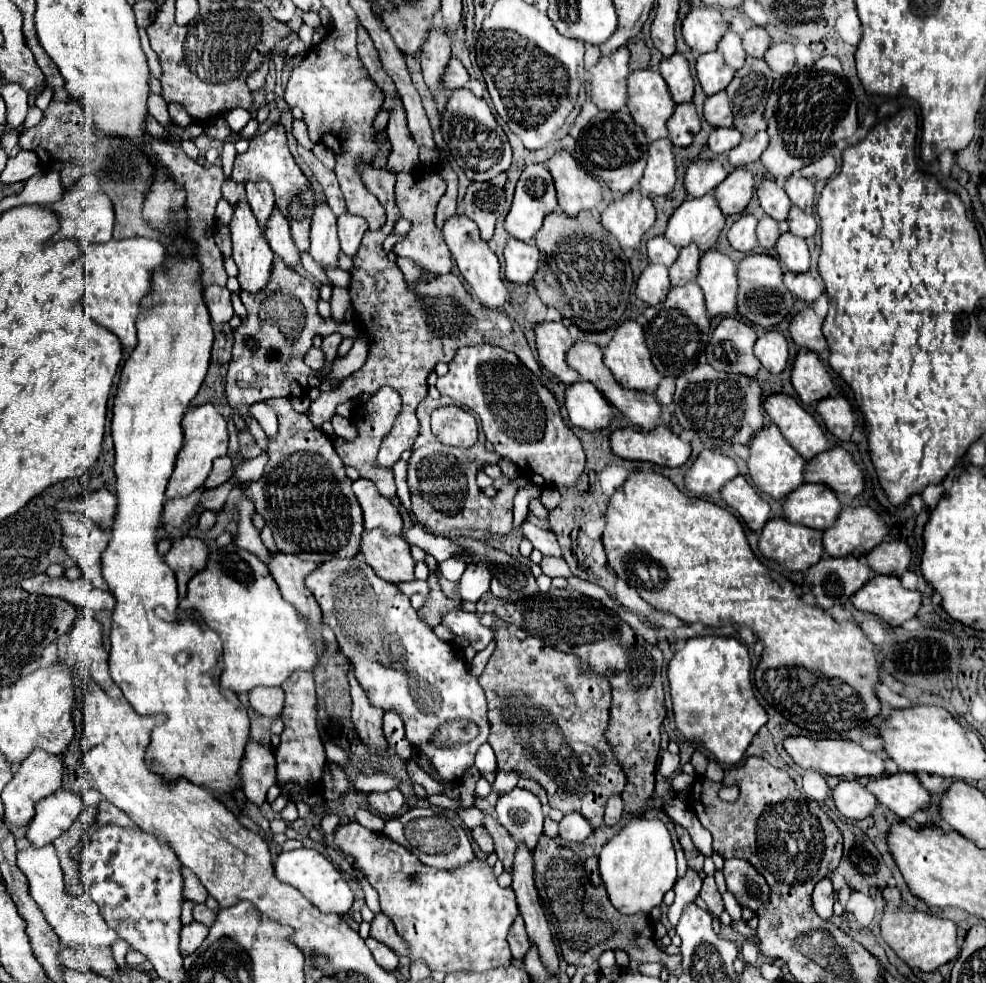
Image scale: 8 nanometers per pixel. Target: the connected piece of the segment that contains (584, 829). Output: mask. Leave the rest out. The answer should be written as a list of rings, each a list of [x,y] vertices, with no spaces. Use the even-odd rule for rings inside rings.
[[[568,813],[560,821],[560,837],[566,841],[586,841],[586,837],[592,833],[592,825],[588,825],[588,819],[580,813]]]

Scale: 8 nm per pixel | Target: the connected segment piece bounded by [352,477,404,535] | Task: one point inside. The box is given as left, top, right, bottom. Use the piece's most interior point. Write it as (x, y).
(378, 513)

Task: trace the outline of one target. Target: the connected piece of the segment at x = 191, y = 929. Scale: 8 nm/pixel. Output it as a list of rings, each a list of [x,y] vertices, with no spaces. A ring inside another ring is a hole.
[[[192,921],[190,925],[182,927],[182,931],[180,931],[180,953],[182,953],[182,957],[192,955],[200,947],[200,943],[206,939],[206,935],[208,935],[208,927],[204,927],[202,923]]]

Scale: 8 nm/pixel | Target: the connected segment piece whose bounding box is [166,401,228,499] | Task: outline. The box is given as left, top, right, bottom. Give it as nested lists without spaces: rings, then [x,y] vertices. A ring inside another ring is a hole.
[[[208,401],[192,411],[188,411],[184,415],[184,445],[178,453],[174,473],[172,473],[168,489],[166,489],[166,497],[168,499],[188,497],[196,487],[200,487],[206,481],[206,477],[212,469],[212,461],[216,457],[224,457],[226,453],[228,453],[228,427],[226,427],[226,419],[218,411],[218,405]]]

